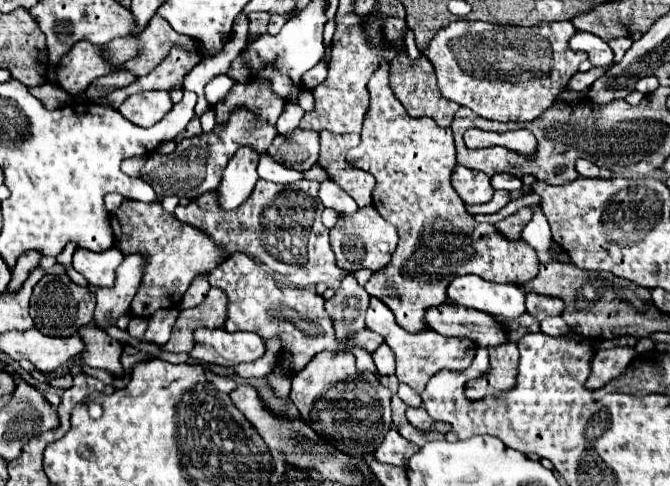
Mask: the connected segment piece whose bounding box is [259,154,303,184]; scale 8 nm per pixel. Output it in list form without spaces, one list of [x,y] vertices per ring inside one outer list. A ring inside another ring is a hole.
[[[263,154],[259,160],[259,176],[269,180],[269,182],[277,182],[277,184],[291,184],[291,182],[303,178],[301,172],[295,172],[295,170],[281,166],[269,154]]]

